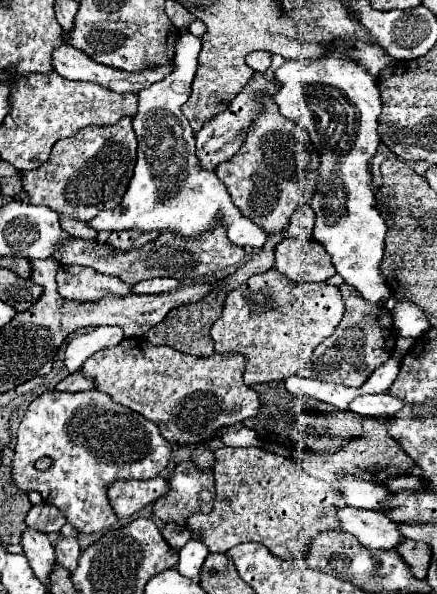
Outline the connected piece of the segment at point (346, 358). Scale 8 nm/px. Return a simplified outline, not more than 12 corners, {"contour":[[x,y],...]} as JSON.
{"contour":[[339,291],[345,315],[299,375],[361,387],[393,355],[385,307]]}

